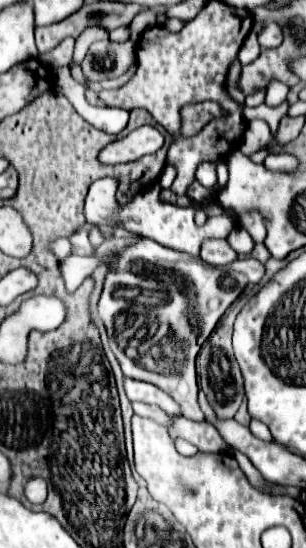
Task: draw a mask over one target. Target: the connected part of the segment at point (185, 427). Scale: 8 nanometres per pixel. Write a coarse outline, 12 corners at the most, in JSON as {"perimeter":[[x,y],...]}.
{"perimeter":[[179,418],[171,436],[183,436],[203,452],[227,452],[209,422]]}

